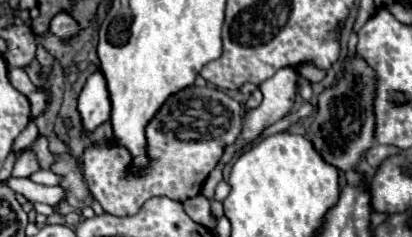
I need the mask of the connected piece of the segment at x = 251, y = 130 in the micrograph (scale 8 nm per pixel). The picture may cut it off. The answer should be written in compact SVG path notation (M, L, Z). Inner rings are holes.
M282 67L280 71L276 71L276 75L272 75L270 79L266 79L264 83L260 83L258 85L258 89L262 91L262 95L264 95L264 99L262 99L262 103L260 103L260 107L256 107L256 109L252 109L246 117L244 117L244 131L242 131L242 135L224 151L224 155L222 155L222 159L220 159L220 163L216 165L216 169L208 175L208 179L206 179L206 183L204 183L204 187L202 187L202 195L204 197L208 197L210 199L210 203L212 203L212 215L216 217L216 219L220 219L222 215L224 215L224 211L222 211L222 205L218 203L218 201L214 201L212 197L214 197L214 187L222 181L222 167L238 153L238 151L242 151L246 145L250 145L252 141L256 141L258 137L260 137L260 133L262 133L262 129L264 127L268 127L268 125L272 125L272 123L276 123L276 121L280 121L290 109L292 109L292 105L294 105L294 97L296 97L296 93L298 93L298 71L294 69L294 67Z

